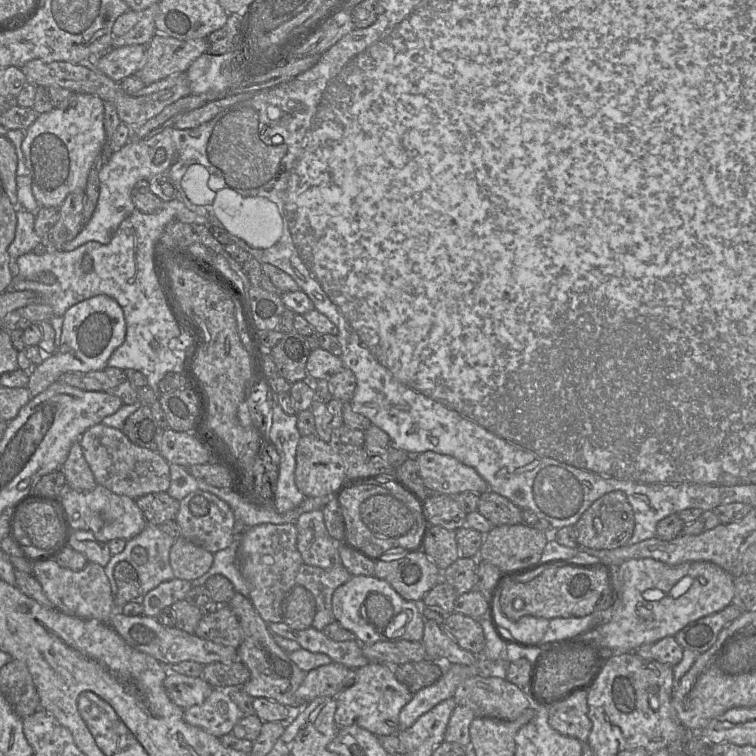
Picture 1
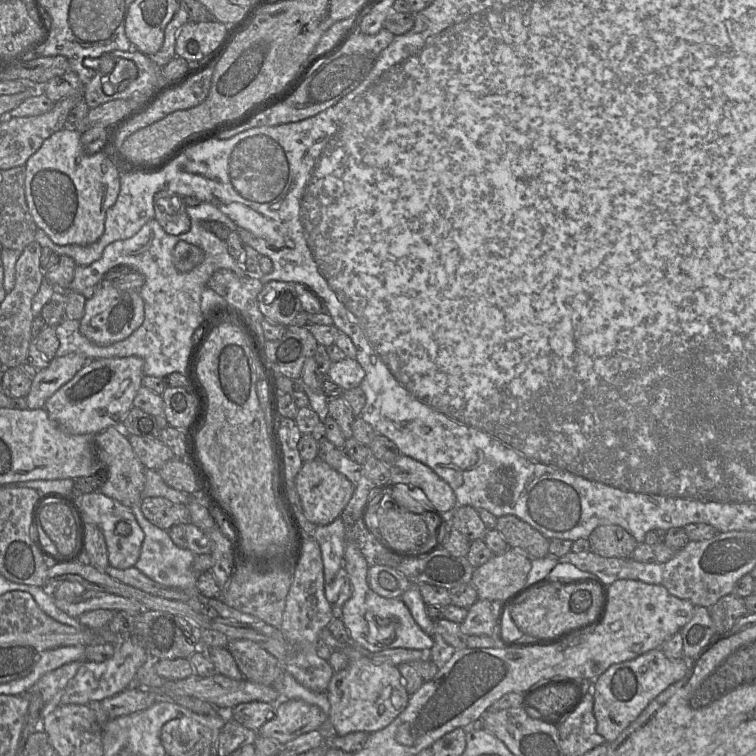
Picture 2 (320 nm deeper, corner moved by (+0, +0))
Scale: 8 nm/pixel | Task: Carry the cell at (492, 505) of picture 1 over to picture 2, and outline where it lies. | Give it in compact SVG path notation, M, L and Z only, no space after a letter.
M514 515L498 517L496 529L510 548L523 552L531 560L549 554L549 539Z

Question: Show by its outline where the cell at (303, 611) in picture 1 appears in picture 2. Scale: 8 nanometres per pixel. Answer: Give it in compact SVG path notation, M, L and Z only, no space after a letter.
M327 627L319 633L319 639L334 651L341 651L349 658L348 665L334 673L326 690L330 703L328 717L332 734L344 736L351 732L373 733L388 726L407 707L410 695L398 667L388 663L374 664L351 645L334 638Z

